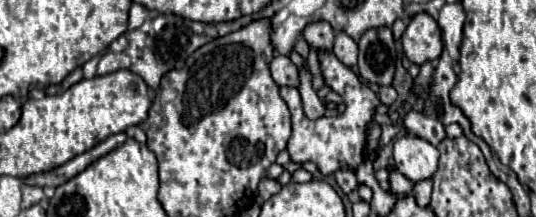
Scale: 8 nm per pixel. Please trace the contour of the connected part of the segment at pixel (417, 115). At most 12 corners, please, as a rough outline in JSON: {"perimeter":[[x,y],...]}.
{"perimeter":[[408,112],[404,126],[418,138],[438,146],[444,126],[438,118]]}

